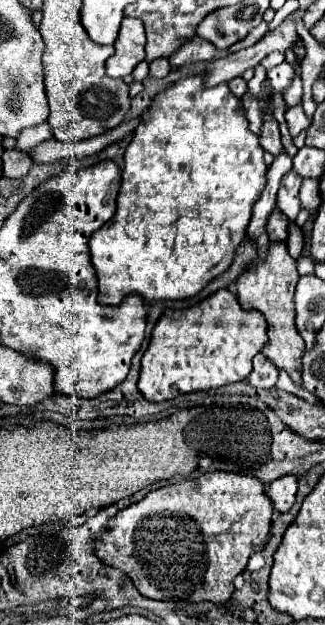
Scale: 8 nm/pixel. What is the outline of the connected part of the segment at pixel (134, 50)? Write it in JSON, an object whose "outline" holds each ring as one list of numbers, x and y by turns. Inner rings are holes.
{"outline":[[124,17,120,35,114,43,116,53,106,61,106,75,108,77,126,77,132,73,132,69,144,61,144,25,140,19,134,17]]}

